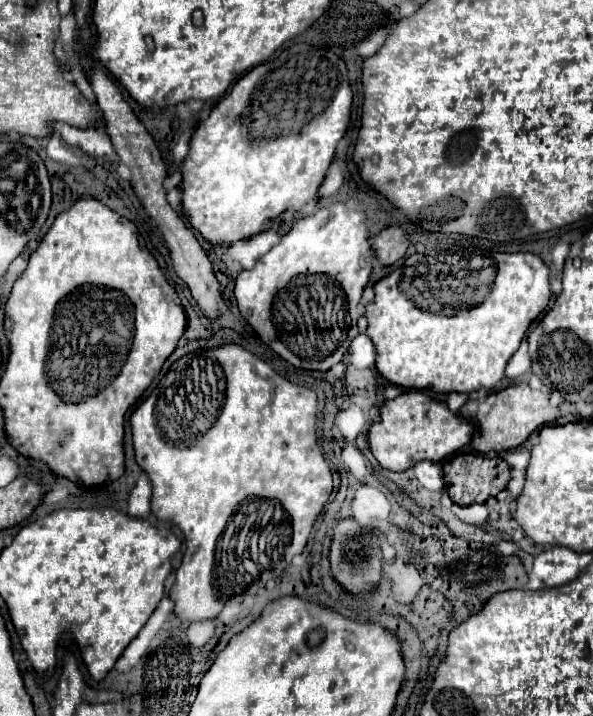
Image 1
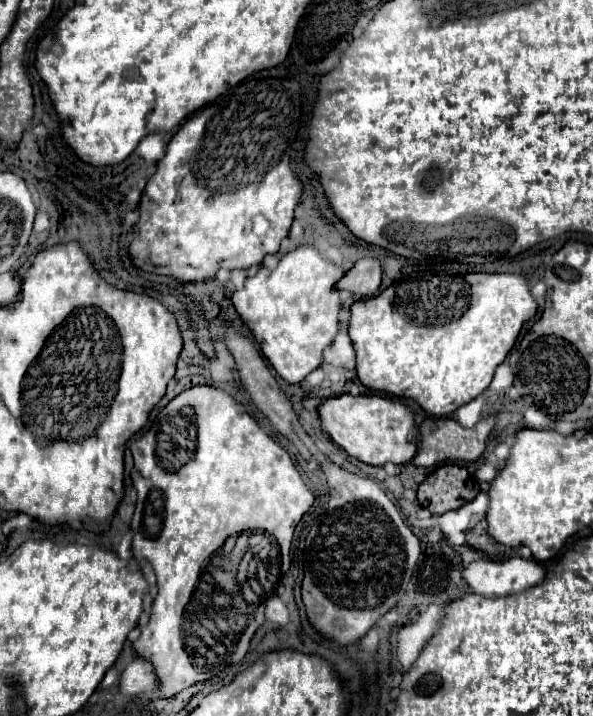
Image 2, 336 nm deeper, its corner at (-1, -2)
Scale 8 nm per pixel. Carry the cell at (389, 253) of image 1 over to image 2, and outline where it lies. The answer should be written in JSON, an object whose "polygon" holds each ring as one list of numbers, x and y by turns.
{"polygon":[[364,257,360,259,340,281,338,289,346,289,356,295,374,295,382,283,382,263,374,257]]}

